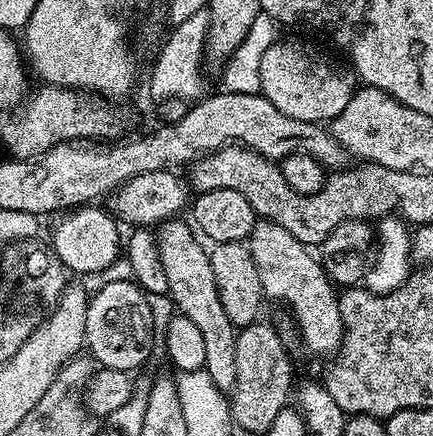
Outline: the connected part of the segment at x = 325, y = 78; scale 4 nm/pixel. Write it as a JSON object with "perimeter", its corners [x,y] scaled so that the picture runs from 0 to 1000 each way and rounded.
{"perimeter":[[[642,87],[600,140],[600,211],[647,261],[665,261],[665,271],[714,284],[764,280],[788,261],[822,209],[820,177],[792,156],[751,138],[739,122],[725,119],[721,103],[697,92]]]}

